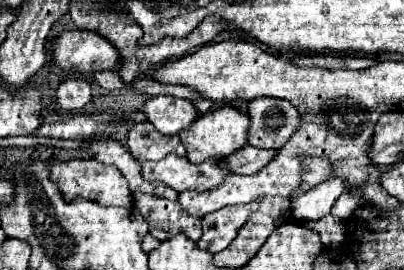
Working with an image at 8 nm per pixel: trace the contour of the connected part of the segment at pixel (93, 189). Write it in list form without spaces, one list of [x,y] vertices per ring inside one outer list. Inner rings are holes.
[[[93,158],[89,160],[71,160],[63,164],[55,164],[51,170],[51,180],[59,186],[63,196],[67,200],[73,200],[77,196],[83,196],[87,200],[93,200],[101,206],[131,206],[133,204],[133,194],[127,186],[127,178],[119,172],[117,166],[107,166],[101,164]]]

